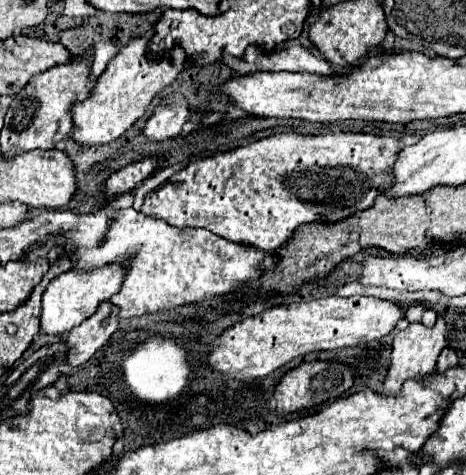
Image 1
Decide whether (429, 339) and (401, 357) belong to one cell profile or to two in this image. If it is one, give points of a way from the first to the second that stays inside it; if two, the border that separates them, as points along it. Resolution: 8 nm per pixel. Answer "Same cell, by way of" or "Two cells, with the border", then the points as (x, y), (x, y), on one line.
Same cell, by way of (418, 356)

